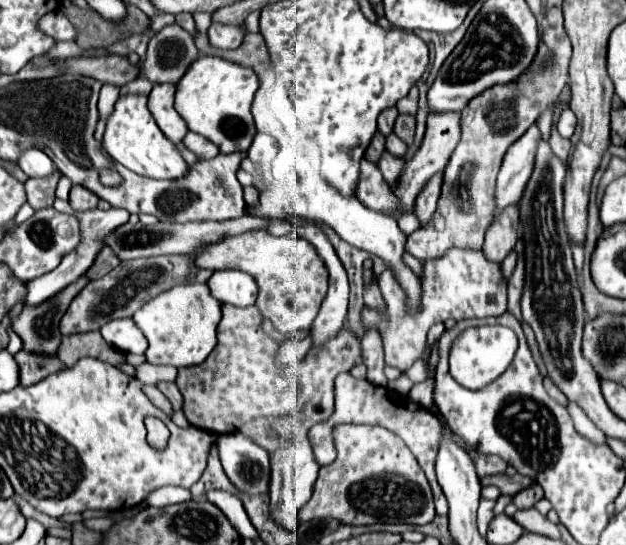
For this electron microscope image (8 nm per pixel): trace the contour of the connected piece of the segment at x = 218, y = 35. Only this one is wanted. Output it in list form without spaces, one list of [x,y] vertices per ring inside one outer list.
[[[213,23],[209,27],[209,41],[217,49],[237,49],[245,37],[245,31],[235,25]]]

